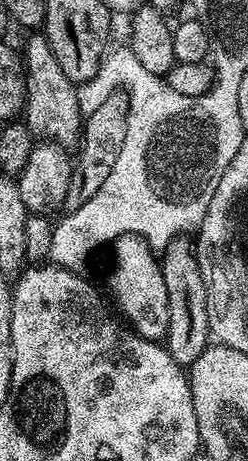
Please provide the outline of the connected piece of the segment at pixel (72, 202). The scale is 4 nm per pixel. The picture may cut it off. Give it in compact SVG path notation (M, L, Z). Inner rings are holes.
M117 91L109 95L104 103L93 113L83 118L78 148L74 153L70 191L66 191L64 209L73 213L82 207L82 203L90 203L94 195L98 195L98 187L106 183L110 171L114 171L114 163L118 163L118 155L122 151L122 143L126 140L128 117L128 94Z

